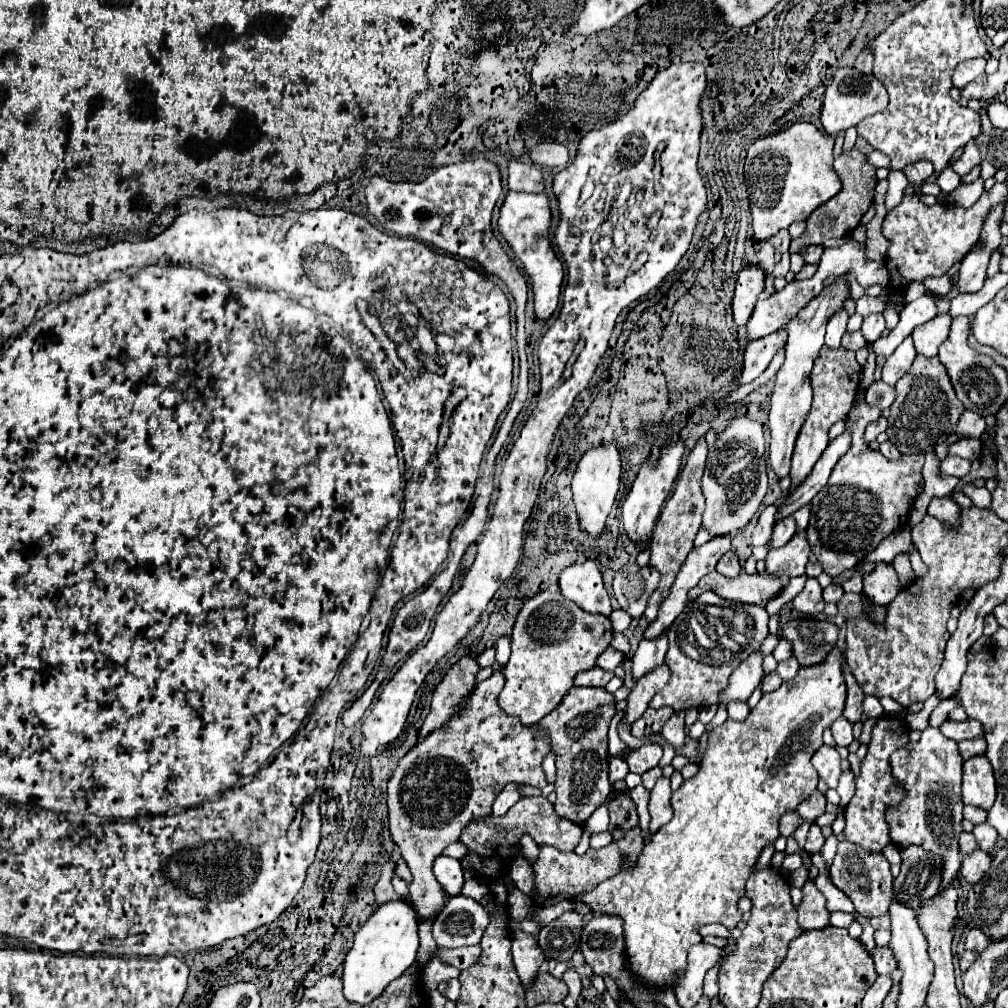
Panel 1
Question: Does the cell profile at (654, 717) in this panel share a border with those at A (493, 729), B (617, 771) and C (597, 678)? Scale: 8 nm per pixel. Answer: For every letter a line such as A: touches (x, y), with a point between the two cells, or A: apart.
A: apart
B: apart
C: apart

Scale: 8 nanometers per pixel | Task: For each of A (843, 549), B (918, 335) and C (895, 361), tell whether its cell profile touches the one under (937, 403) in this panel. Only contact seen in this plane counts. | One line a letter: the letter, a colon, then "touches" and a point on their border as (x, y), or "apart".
A: touches (913, 453)
B: touches (927, 356)
C: touches (906, 371)

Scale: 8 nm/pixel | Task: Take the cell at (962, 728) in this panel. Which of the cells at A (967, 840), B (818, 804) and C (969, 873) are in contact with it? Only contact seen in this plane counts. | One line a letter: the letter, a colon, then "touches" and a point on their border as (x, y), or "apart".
A: apart
B: apart
C: apart

